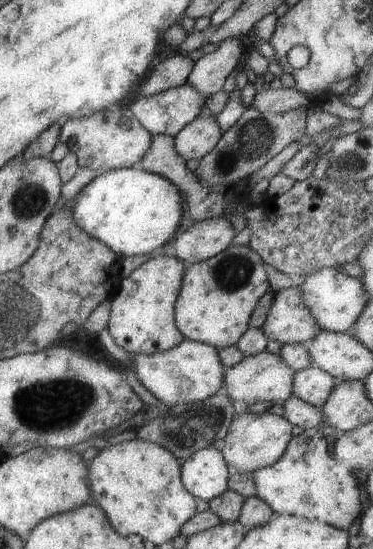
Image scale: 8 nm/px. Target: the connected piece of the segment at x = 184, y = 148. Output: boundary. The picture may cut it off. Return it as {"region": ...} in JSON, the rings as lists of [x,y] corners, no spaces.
{"region":[[[206,112],[197,116],[174,135],[174,148],[185,161],[200,160],[212,150],[222,135],[219,122]]]}

